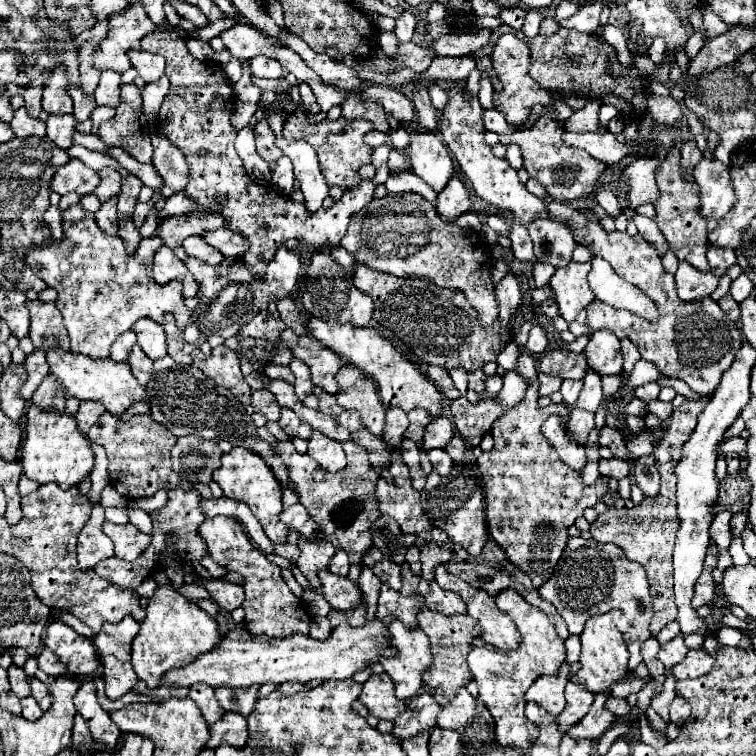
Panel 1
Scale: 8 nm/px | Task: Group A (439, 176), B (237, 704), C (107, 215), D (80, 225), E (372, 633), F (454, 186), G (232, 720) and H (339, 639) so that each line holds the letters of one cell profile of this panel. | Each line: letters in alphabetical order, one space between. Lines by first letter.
A
B
C
D
E H
F
G

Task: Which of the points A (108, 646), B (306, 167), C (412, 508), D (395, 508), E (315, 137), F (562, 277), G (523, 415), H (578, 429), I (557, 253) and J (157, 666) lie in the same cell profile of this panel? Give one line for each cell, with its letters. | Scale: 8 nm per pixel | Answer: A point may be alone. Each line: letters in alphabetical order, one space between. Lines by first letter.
A
B
C D
E
F
G
H
I
J

